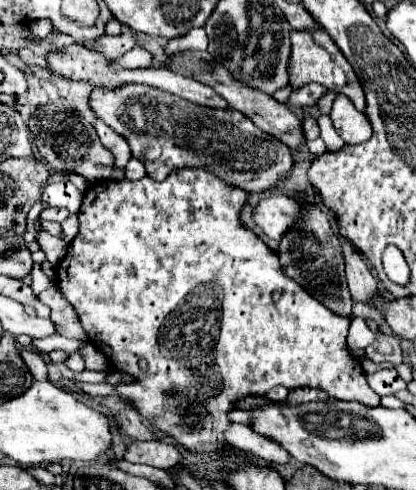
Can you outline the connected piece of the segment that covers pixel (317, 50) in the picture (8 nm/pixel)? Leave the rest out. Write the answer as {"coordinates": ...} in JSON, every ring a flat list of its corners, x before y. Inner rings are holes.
{"coordinates":[[318,26,318,29,312,33,292,31,290,41,292,41,292,51,290,51,290,61,288,61,288,79,290,79,290,83,294,83,296,89,302,85,308,85,308,83,320,83,334,93,346,95,358,111,364,111,366,101,362,95,362,87,358,83,358,77,354,75,346,57,338,51,336,43,330,39,330,35,322,27]]}

